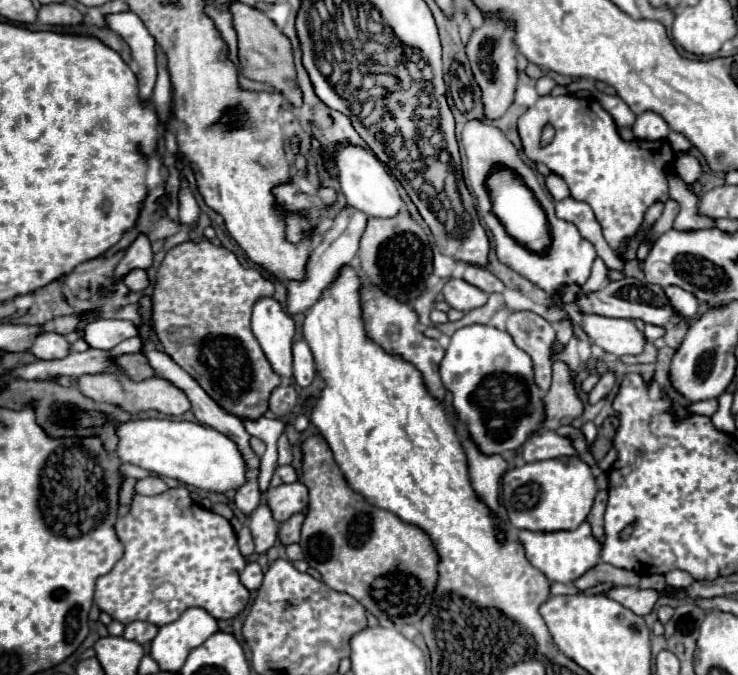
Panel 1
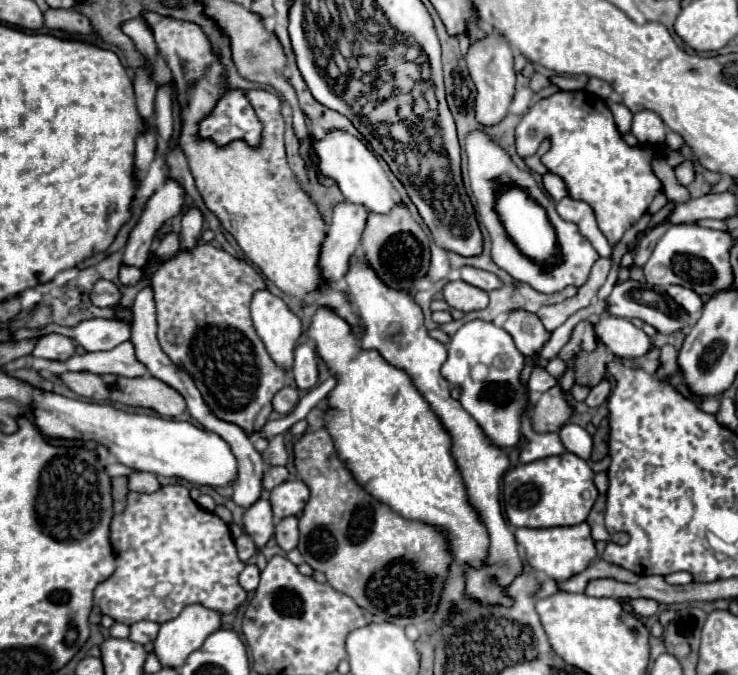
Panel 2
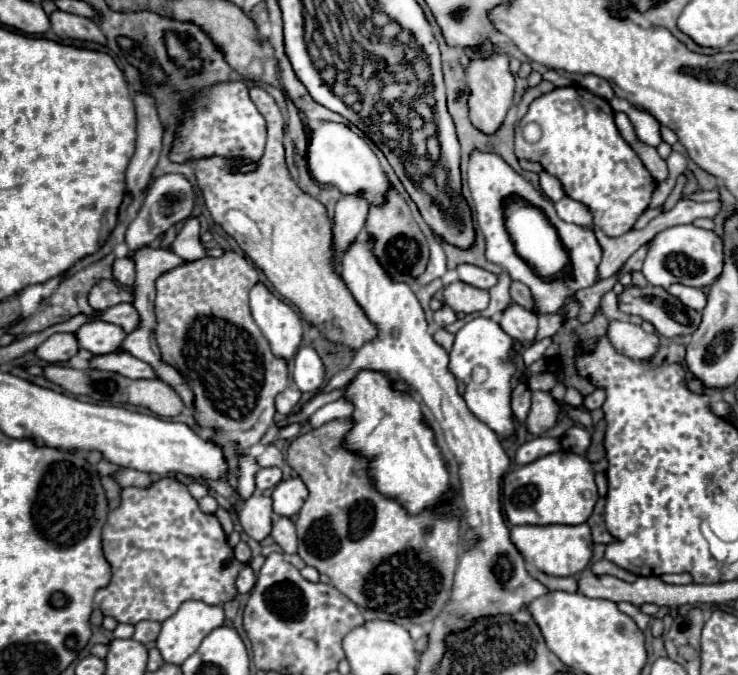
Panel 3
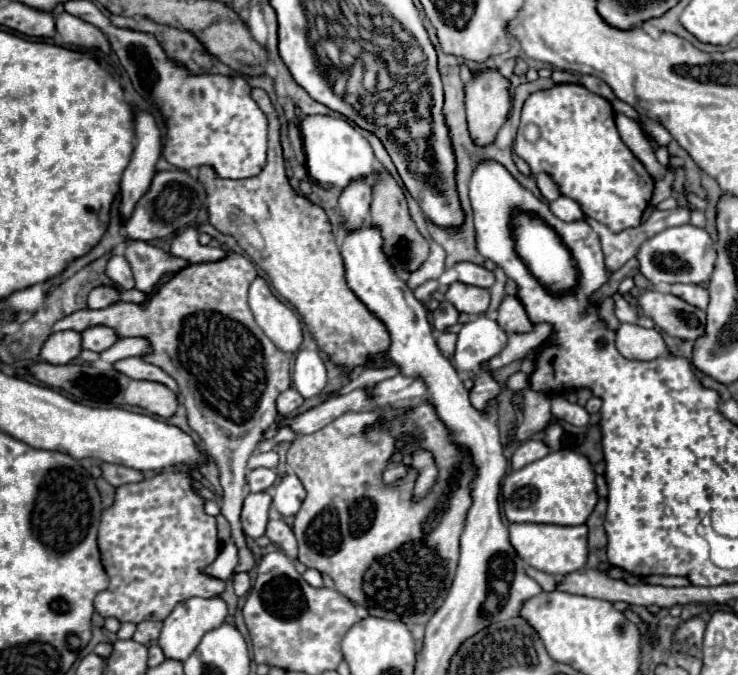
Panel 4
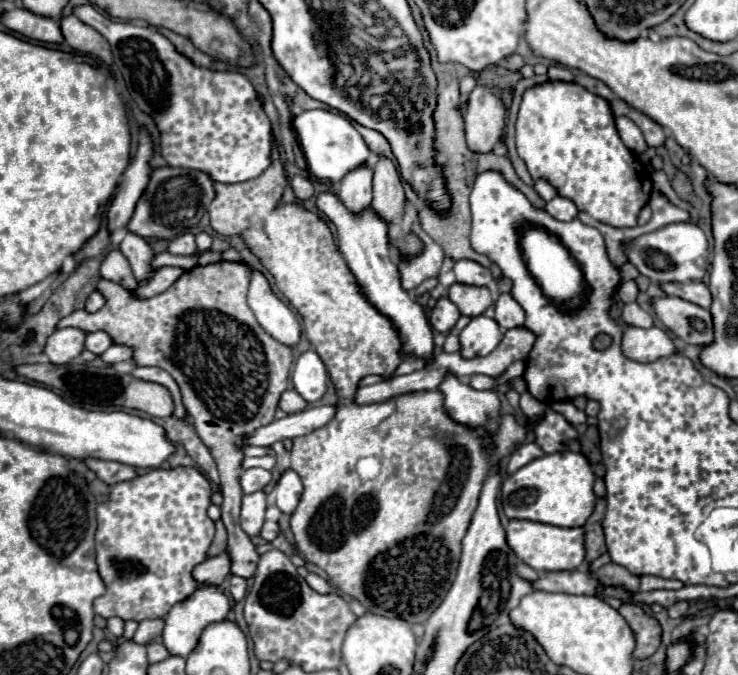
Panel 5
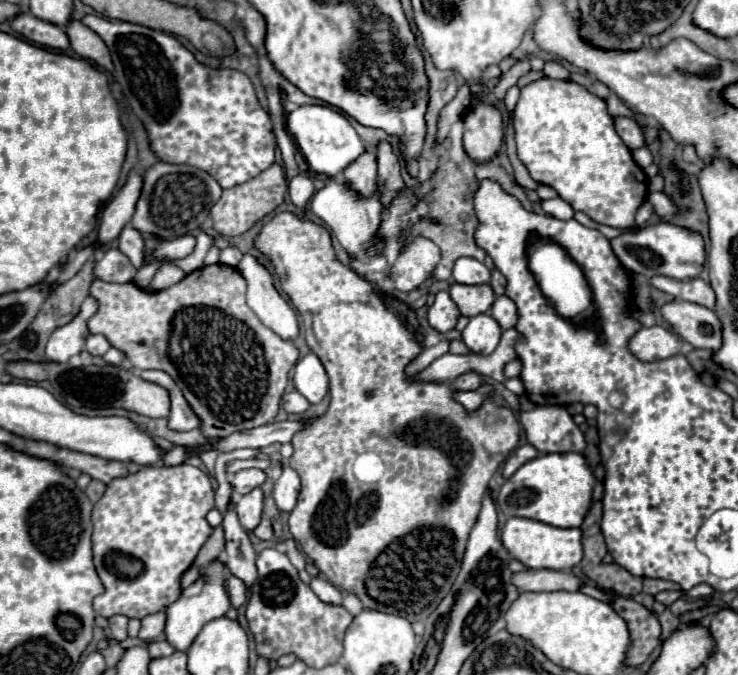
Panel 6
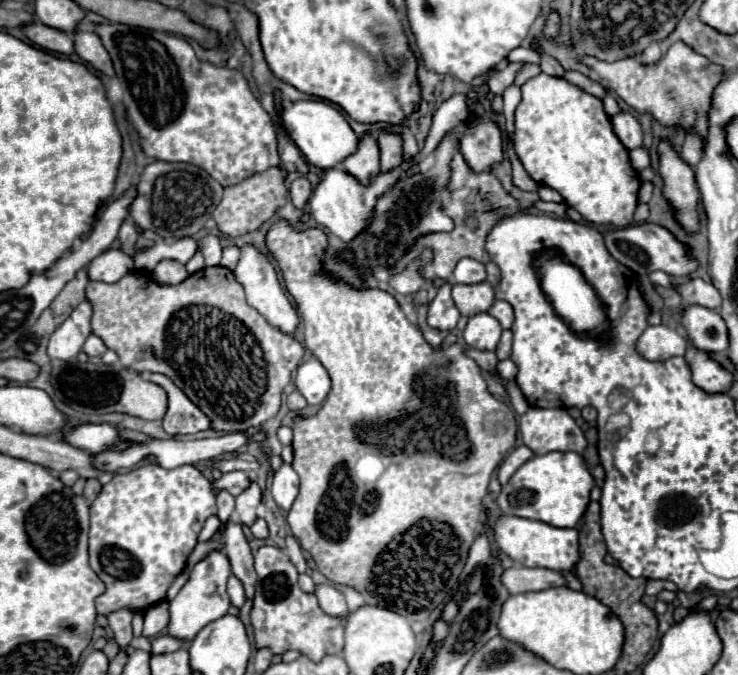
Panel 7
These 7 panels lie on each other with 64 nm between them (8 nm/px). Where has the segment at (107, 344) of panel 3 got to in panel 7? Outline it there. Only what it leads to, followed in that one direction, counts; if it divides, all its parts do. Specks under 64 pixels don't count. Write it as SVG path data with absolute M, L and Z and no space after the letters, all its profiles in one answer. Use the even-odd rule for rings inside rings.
M94 334L88 336L88 340L86 340L86 344L84 344L84 354L86 354L86 356L98 358L98 356L102 356L106 350L108 350L108 348L104 346L104 342L102 342L98 336L94 336Z

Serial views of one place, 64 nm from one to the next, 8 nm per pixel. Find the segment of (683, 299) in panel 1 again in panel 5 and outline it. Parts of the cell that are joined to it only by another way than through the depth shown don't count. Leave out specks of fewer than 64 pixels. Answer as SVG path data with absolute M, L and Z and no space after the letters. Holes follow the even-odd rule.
M700 280L694 282L666 282L666 284L658 284L668 296L678 296L682 300L688 300L692 304L698 304L702 308L710 308L712 304L712 294L708 290L708 286Z

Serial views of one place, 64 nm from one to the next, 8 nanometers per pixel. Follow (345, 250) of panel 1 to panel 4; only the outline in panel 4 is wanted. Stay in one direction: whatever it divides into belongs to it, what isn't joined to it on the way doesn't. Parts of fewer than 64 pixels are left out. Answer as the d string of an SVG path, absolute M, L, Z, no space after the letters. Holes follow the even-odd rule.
M356 178L350 180L350 184L342 190L338 208L342 214L342 224L346 228L360 228L368 220L370 212L370 198L372 196L372 186L368 184L368 178Z

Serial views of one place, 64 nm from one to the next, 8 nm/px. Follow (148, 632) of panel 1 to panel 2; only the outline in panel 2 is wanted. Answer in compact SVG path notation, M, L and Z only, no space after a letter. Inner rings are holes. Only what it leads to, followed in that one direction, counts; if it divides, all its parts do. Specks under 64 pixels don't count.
M150 620L136 622L136 624L130 626L130 640L132 642L138 642L138 644L152 642L158 636L158 628L160 628L160 624L150 622Z

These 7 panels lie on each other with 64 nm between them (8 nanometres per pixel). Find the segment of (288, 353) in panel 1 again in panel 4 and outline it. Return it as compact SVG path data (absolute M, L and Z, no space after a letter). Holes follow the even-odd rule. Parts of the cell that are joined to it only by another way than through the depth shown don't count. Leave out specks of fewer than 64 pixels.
M256 278L248 292L248 304L264 334L284 352L296 352L302 344L298 316L282 304L268 288L264 278Z

